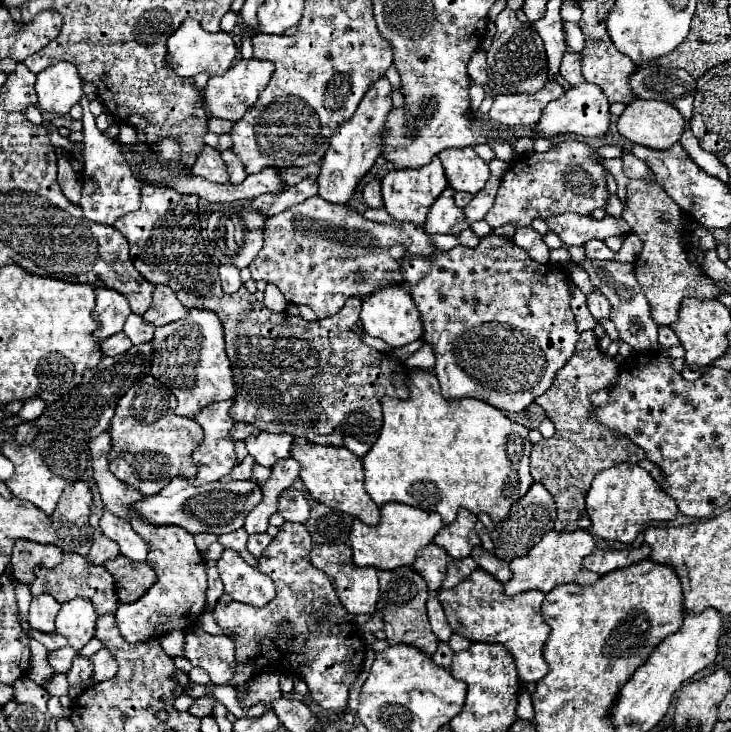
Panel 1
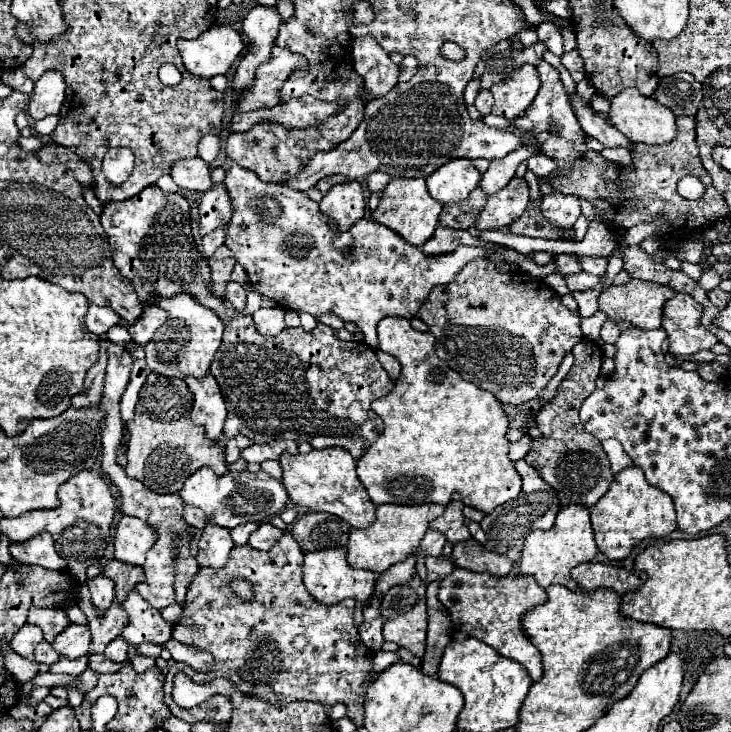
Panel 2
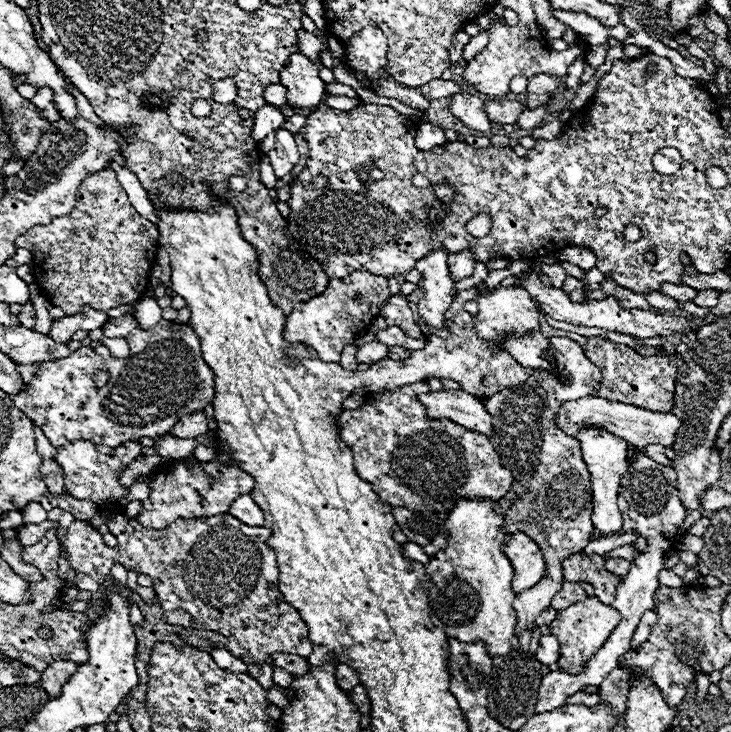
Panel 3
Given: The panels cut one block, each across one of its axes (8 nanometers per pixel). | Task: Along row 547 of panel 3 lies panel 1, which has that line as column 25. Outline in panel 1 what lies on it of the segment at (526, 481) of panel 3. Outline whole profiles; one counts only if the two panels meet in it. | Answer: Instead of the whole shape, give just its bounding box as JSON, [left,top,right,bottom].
[12,540,62,586]

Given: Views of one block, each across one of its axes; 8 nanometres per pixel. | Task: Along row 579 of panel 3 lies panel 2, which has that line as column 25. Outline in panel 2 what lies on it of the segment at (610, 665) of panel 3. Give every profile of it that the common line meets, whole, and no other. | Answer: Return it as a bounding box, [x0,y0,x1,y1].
[12,624,42,660]

